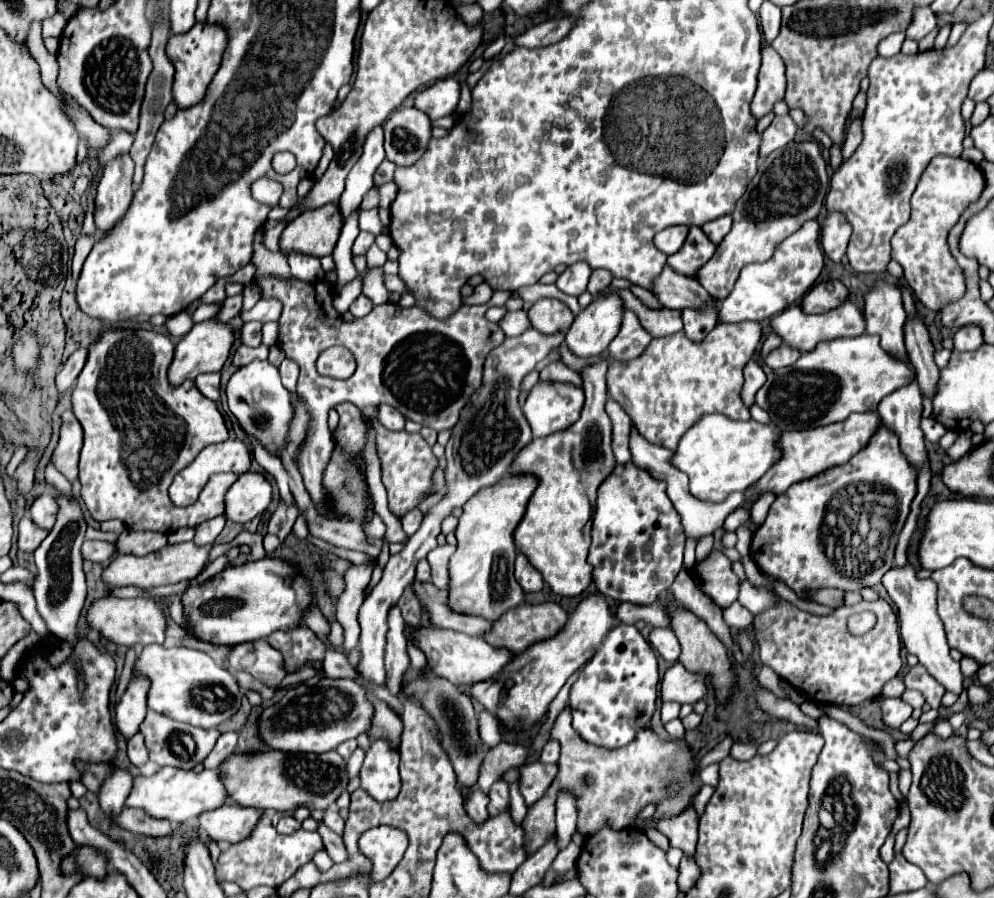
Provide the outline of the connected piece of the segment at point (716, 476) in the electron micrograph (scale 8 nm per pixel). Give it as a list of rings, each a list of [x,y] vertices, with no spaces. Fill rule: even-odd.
[[[722,413],[704,415],[682,437],[672,463],[690,477],[690,493],[700,501],[720,503],[732,491],[746,491],[772,465],[782,459],[778,447],[780,431],[772,423],[764,425],[754,419],[734,421]]]

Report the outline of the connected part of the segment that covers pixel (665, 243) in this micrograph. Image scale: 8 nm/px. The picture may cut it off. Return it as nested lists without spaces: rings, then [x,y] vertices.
[[[672,225],[672,227],[666,227],[664,231],[660,231],[654,237],[654,243],[662,253],[672,255],[682,247],[686,235],[688,235],[688,227],[686,225]]]

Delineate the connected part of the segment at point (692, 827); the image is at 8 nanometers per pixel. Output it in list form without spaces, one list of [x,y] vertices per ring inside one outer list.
[[[688,805],[682,813],[660,817],[654,823],[654,829],[658,829],[662,835],[668,837],[670,847],[682,849],[684,855],[694,855],[698,841],[698,815],[692,805]]]

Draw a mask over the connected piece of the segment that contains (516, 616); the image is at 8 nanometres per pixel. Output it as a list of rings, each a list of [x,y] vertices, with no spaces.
[[[548,601],[540,605],[520,605],[518,609],[506,611],[494,623],[494,633],[488,633],[484,639],[494,647],[508,647],[514,653],[522,653],[530,645],[558,635],[558,631],[562,631],[562,625],[566,625],[566,619],[568,619],[568,611],[564,611],[564,607],[558,605],[556,601]]]

